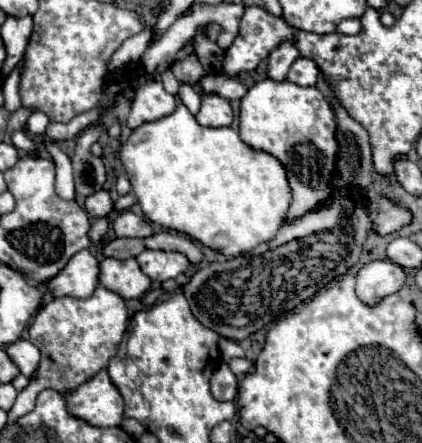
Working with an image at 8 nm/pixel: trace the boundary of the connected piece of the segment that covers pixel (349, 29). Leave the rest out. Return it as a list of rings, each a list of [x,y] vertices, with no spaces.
[[[345,19],[343,23],[339,23],[337,33],[343,33],[343,35],[357,35],[359,29],[361,29],[361,21],[359,21],[359,19]]]

